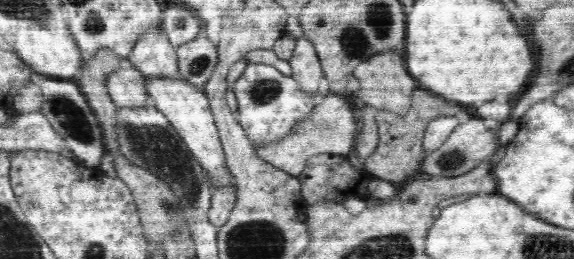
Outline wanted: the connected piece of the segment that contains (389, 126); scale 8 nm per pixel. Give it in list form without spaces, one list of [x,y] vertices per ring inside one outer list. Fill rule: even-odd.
[[[420,87],[414,89],[410,107],[403,114],[371,107],[371,114],[376,118],[379,127],[380,146],[373,157],[364,160],[368,174],[399,184],[420,171],[419,163],[426,153],[423,149],[423,135],[428,122],[438,114],[456,114],[458,109],[460,107],[456,105],[456,101],[448,101],[442,95],[434,95]]]

